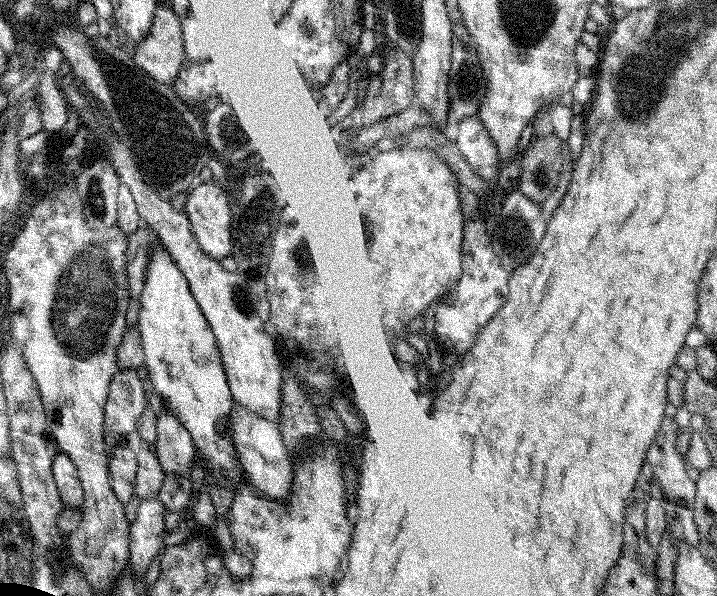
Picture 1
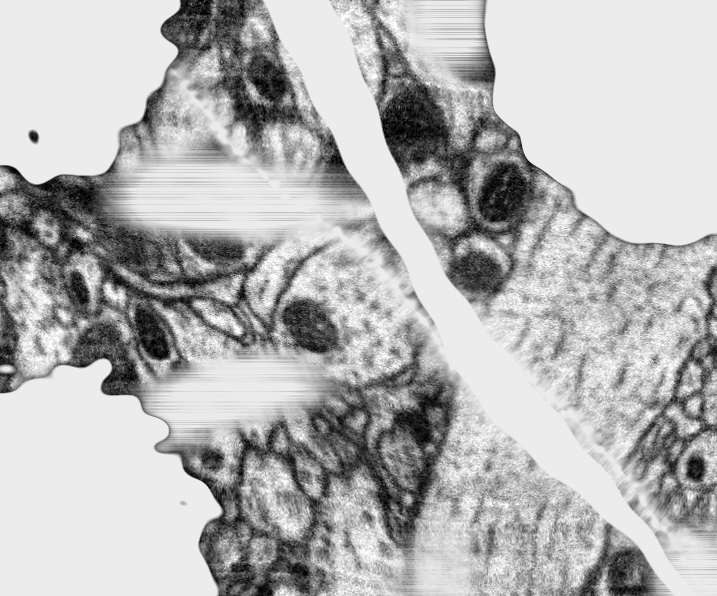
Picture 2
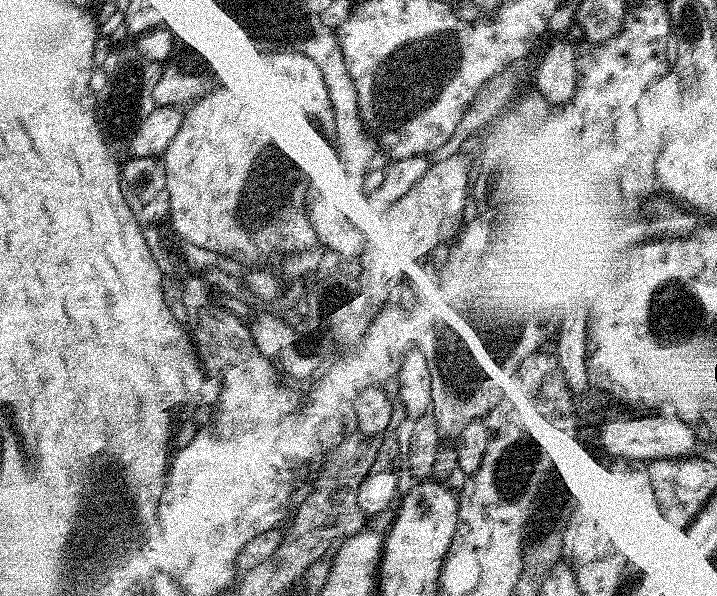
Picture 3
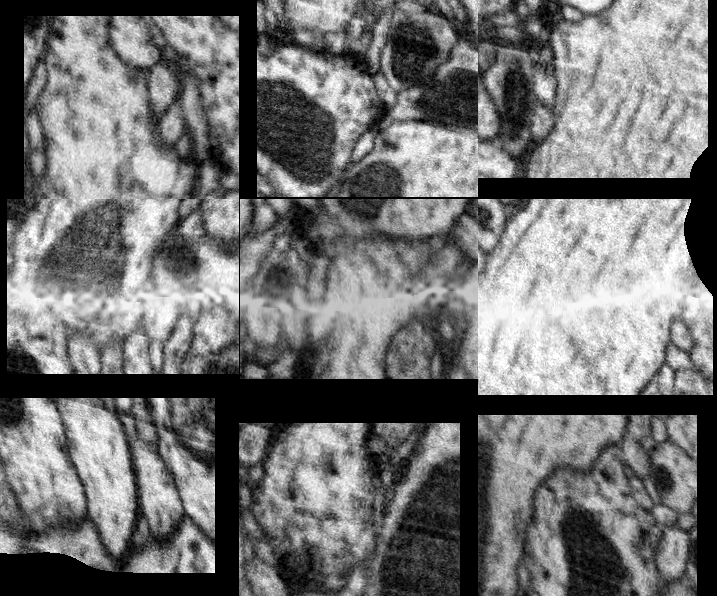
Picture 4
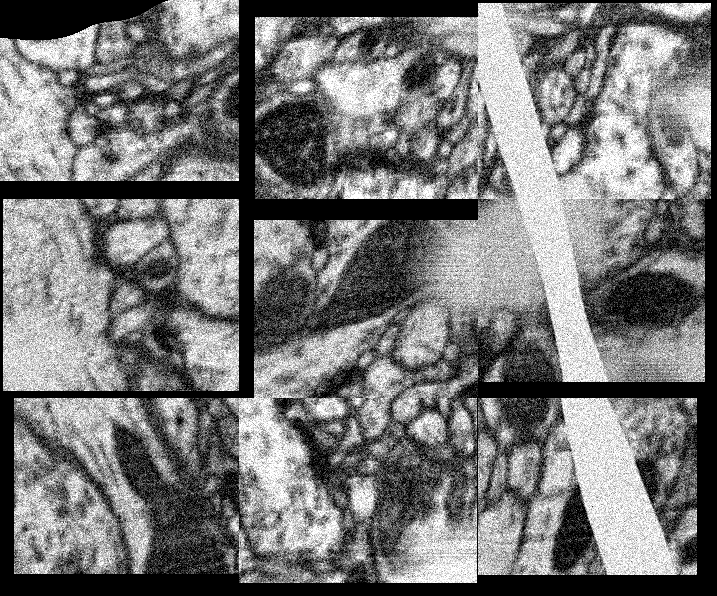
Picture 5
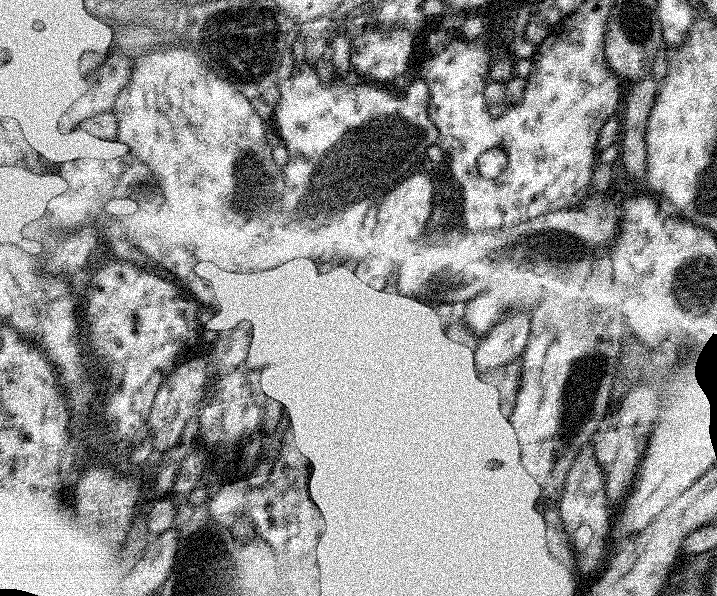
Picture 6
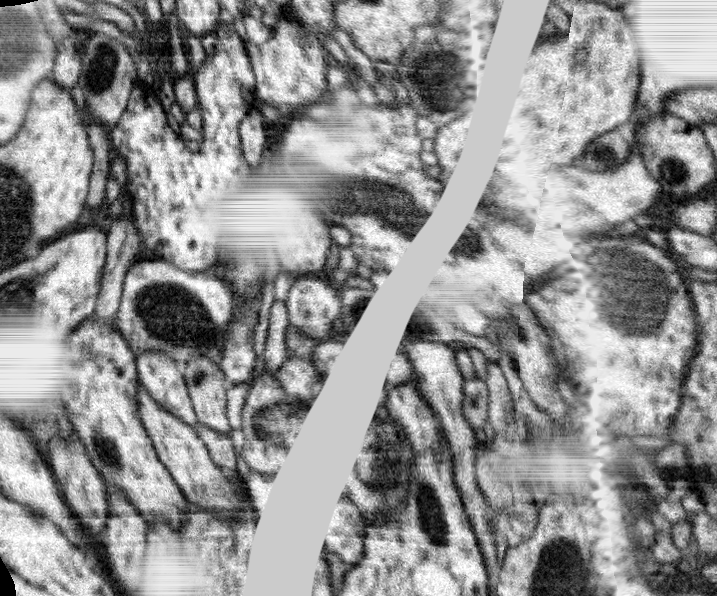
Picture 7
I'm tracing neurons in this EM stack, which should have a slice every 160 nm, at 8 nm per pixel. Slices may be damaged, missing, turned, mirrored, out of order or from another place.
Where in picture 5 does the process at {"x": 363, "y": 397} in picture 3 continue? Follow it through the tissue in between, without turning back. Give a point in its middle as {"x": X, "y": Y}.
{"x": 429, "y": 429}

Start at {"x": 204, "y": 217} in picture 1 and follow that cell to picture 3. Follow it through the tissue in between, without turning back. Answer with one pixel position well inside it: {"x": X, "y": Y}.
{"x": 400, "y": 175}

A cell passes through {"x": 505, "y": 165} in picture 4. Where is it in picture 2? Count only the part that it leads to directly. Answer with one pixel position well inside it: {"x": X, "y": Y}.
{"x": 443, "y": 208}

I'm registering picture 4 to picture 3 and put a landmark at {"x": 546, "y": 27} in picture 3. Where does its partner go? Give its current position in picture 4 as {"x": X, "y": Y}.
{"x": 175, "y": 71}

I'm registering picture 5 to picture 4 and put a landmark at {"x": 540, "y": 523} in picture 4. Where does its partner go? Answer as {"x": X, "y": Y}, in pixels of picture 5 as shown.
{"x": 106, "y": 554}

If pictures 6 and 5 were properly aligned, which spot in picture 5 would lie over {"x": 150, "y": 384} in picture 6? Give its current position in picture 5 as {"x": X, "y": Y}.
{"x": 189, "y": 453}

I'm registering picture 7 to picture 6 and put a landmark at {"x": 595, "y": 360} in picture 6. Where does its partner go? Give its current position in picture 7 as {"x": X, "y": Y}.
{"x": 98, "y": 443}

